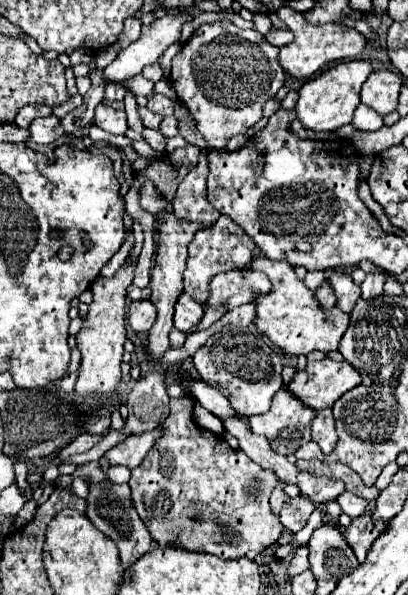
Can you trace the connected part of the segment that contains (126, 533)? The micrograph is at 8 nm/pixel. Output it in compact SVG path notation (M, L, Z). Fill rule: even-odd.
M101 482L101 484L89 484L89 496L87 496L87 516L89 520L105 534L109 536L117 548L119 548L119 560L123 570L127 572L139 556L147 554L155 548L153 538L149 538L149 532L145 530L145 524L141 522L139 514L135 512L129 484L115 484L115 482Z

